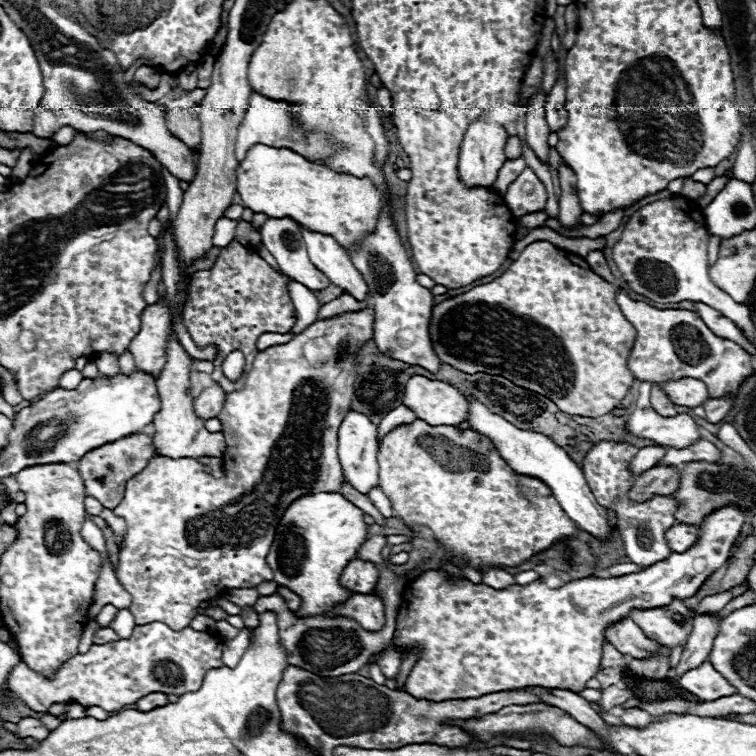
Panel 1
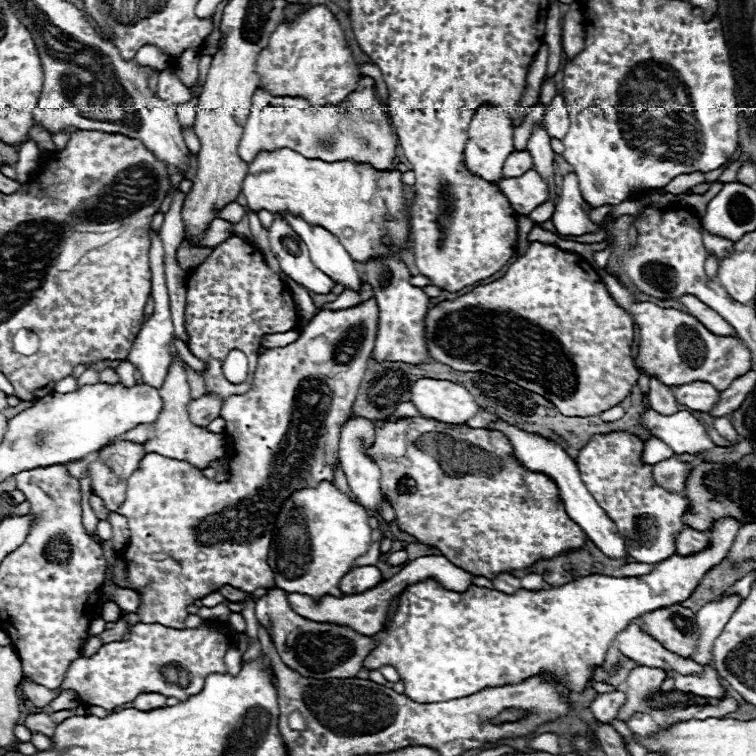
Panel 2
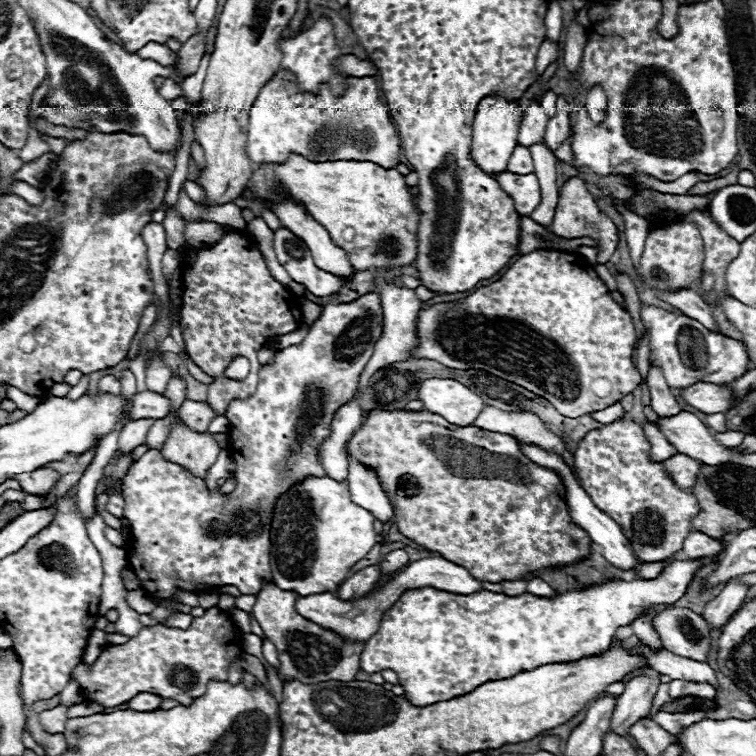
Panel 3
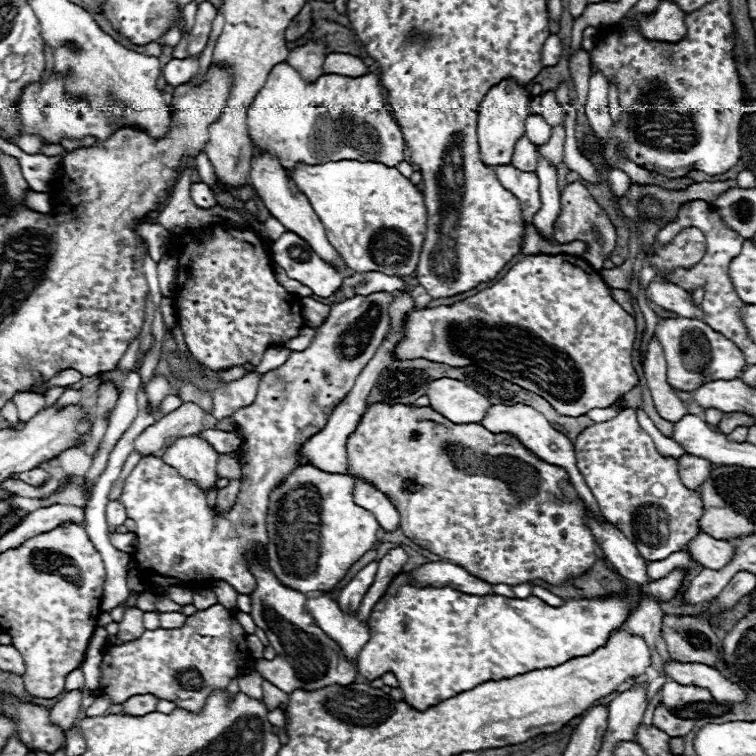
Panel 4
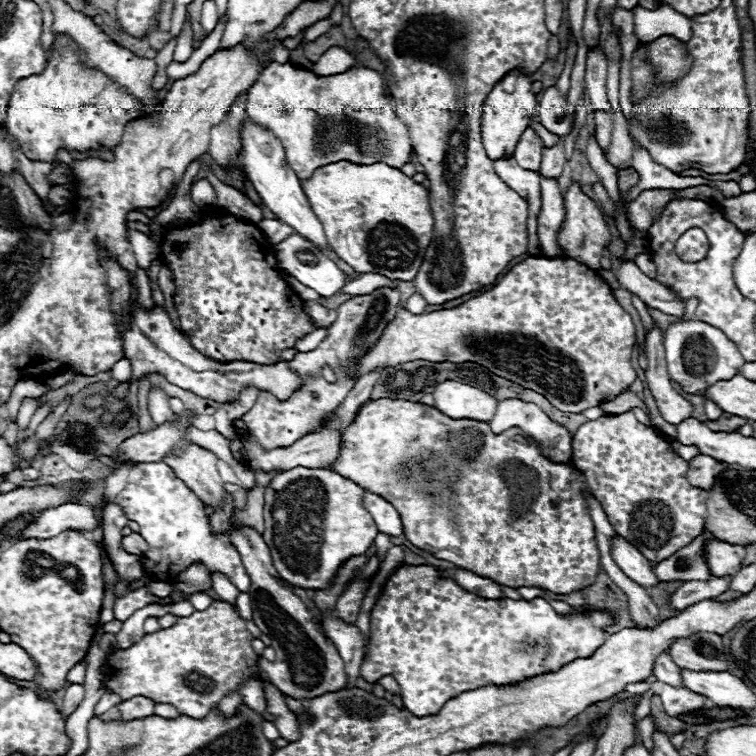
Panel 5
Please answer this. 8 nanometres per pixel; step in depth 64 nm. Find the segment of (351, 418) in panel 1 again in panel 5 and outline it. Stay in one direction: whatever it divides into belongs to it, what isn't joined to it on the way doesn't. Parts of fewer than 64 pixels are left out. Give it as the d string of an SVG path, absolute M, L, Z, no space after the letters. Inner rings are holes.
M366 490L362 502L368 508L368 512L372 514L372 518L376 520L376 526L378 526L380 532L384 532L388 536L400 536L402 534L400 514L396 512L396 508L388 500Z

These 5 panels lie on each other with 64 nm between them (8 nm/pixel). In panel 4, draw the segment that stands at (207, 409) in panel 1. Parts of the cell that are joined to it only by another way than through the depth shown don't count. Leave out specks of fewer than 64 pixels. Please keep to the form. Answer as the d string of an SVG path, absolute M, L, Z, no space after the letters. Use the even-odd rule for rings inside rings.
M184 402L180 408L176 408L176 412L170 412L166 416L162 416L156 424L152 424L150 428L146 428L134 442L134 450L138 450L142 456L146 454L154 454L154 456L162 456L166 452L166 448L178 438L178 436L192 436L192 434L200 434L204 430L202 422L204 422L206 412L194 404L194 402Z

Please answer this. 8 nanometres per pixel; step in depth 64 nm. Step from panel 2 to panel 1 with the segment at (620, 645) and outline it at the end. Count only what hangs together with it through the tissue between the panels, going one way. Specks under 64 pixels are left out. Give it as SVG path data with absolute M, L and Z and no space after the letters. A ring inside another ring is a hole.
M622 618L610 624L604 630L604 636L618 652L624 652L624 656L632 656L632 658L646 658L658 646L654 640L646 638L640 626L630 618Z

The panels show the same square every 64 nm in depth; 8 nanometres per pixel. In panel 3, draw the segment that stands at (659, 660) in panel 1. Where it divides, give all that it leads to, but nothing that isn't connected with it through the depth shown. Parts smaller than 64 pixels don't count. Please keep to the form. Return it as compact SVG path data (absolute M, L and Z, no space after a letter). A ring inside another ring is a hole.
M638 674L632 680L628 680L624 692L618 696L618 704L616 704L610 728L616 734L624 736L636 720L648 716L652 708L652 700L658 692L658 686L660 686L660 674L658 676Z

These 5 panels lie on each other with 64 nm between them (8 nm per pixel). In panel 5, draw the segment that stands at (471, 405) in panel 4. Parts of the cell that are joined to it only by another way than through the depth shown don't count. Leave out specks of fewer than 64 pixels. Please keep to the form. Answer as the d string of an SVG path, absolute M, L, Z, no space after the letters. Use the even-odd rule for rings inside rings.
M444 380L436 384L432 396L434 396L434 408L438 408L440 412L444 412L454 420L468 418L488 422L498 406L494 396L456 380Z

